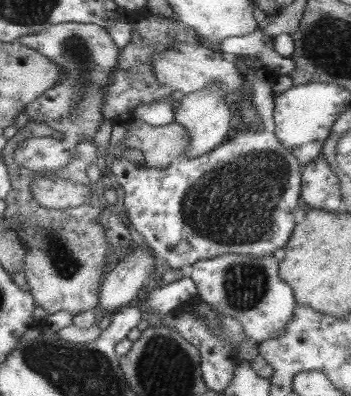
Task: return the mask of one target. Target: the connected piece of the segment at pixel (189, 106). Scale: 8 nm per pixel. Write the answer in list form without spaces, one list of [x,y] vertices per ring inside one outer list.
[[[206,87],[200,91],[188,93],[178,101],[175,121],[182,124],[190,135],[190,146],[186,150],[185,157],[194,158],[208,154],[232,135],[230,130],[232,113],[228,102],[228,95],[224,95],[224,91],[218,91],[218,87],[216,89]]]

